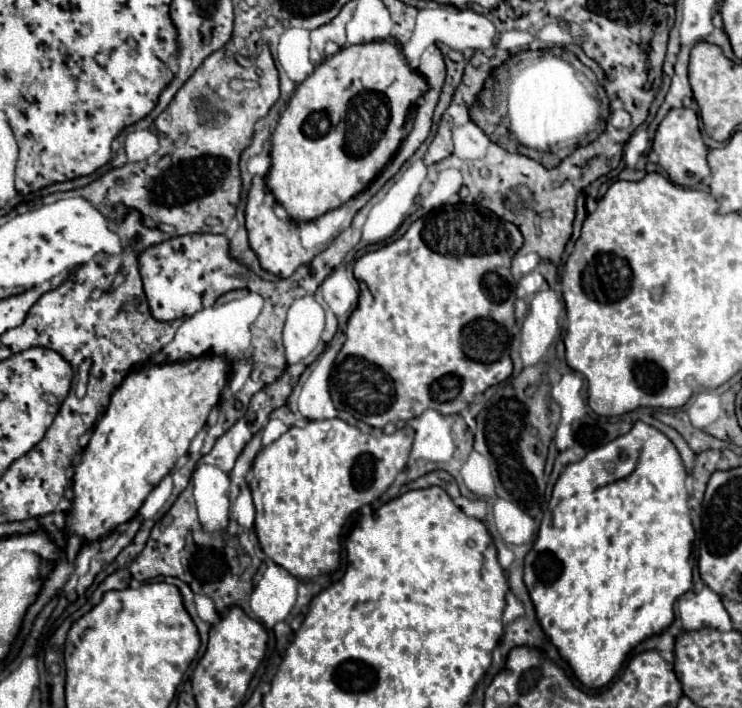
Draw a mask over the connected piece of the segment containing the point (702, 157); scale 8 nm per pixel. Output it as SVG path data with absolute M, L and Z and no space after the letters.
M670 109L668 115L662 119L662 123L656 129L656 137L652 143L652 149L660 157L662 169L668 173L670 181L682 187L694 187L700 181L704 181L710 175L710 167L706 163L708 149L702 141L700 127L698 127L698 115L692 109Z

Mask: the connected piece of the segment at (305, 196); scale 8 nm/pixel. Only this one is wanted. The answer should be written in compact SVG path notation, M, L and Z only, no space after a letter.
M388 41L348 45L334 57L320 63L314 73L296 87L290 105L280 115L280 121L272 133L266 187L286 209L288 217L292 221L310 221L362 193L398 149L404 139L402 127L406 123L406 115L424 91L426 79L412 71L400 53L400 47Z

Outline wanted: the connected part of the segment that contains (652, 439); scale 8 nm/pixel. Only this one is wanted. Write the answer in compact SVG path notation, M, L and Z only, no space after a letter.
M636 421L634 427L626 433L616 437L614 441L590 451L584 459L570 463L558 477L552 499L548 503L548 509L542 517L538 539L532 547L532 551L526 555L526 569L524 569L524 583L528 587L528 593L534 601L538 621L546 635L552 639L552 643L558 647L560 655L568 661L576 677L586 685L586 687L602 687L606 685L622 667L624 659L628 653L638 645L640 641L662 633L672 621L674 621L674 601L684 595L686 591L692 589L692 567L688 563L690 559L690 547L694 539L694 527L690 519L690 509L688 509L688 491L686 491L686 469L682 465L680 453L676 451L674 443L654 429L652 425L646 425L644 421Z

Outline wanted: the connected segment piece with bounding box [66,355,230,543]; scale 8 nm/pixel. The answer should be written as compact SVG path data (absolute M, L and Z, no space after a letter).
M202 355L198 359L178 363L162 361L158 365L140 367L132 371L112 395L106 413L96 423L90 443L86 445L86 449L80 455L80 461L74 467L74 499L66 513L68 535L78 535L84 539L84 543L94 543L100 537L112 533L118 525L130 521L138 513L148 493L160 483L162 477L170 473L176 461L188 453L192 439L206 425L210 409L218 403L218 397L228 383L228 375L228 363L212 355Z

